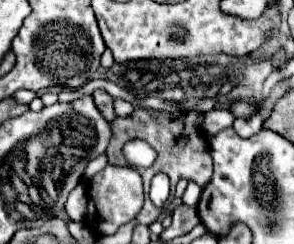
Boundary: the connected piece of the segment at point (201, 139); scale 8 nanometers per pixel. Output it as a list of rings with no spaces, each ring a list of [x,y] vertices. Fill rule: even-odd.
[[[197,97],[197,99],[187,99],[181,103],[175,103],[175,109],[171,113],[165,111],[157,111],[157,109],[149,109],[149,107],[139,107],[135,109],[129,117],[115,117],[111,121],[111,129],[113,129],[113,137],[111,143],[105,151],[107,161],[111,165],[127,165],[121,149],[127,141],[131,139],[143,139],[147,141],[151,147],[155,147],[157,151],[157,161],[153,167],[149,169],[141,169],[141,177],[143,177],[143,187],[145,192],[145,201],[141,213],[135,217],[141,225],[149,225],[155,219],[159,219],[159,215],[163,213],[163,209],[158,209],[151,203],[148,198],[150,184],[155,173],[163,171],[169,175],[171,182],[170,197],[175,195],[175,187],[179,179],[189,179],[199,183],[201,187],[205,187],[213,175],[213,163],[211,163],[211,155],[209,155],[209,143],[207,143],[207,135],[205,131],[201,131],[197,127],[197,119],[201,115],[201,111],[197,109],[197,103],[203,101],[207,97]]]

